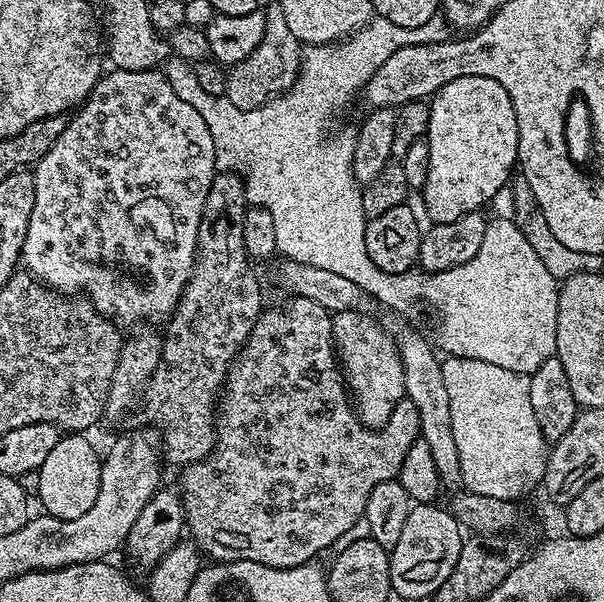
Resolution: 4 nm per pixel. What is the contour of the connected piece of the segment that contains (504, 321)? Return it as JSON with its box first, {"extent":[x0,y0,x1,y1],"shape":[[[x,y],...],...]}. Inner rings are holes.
{"extent":[165,16,561,375],"shape":[[[375,16],[372,17],[367,25],[362,26],[360,30],[356,30],[354,34],[348,34],[346,38],[338,42],[328,42],[325,46],[308,45],[303,51],[303,63],[299,66],[299,78],[291,85],[286,94],[279,95],[278,98],[274,99],[273,104],[268,104],[261,108],[253,108],[252,110],[233,108],[233,104],[229,104],[226,96],[222,98],[209,96],[209,92],[205,92],[201,88],[201,83],[197,80],[197,72],[194,65],[186,62],[184,58],[174,56],[167,58],[165,73],[169,84],[173,84],[173,92],[177,92],[177,96],[181,96],[181,100],[185,100],[185,104],[189,104],[191,107],[197,108],[197,112],[201,112],[201,120],[205,120],[205,124],[209,128],[209,136],[213,136],[216,167],[223,172],[238,172],[246,184],[245,194],[248,205],[263,207],[273,216],[273,228],[276,229],[278,253],[282,257],[285,257],[288,261],[305,263],[311,267],[326,269],[329,272],[353,280],[353,284],[357,284],[357,288],[365,288],[365,292],[369,292],[371,299],[374,299],[379,306],[388,306],[389,309],[396,310],[399,313],[396,315],[402,316],[407,320],[415,320],[411,318],[422,316],[423,300],[425,300],[426,304],[431,306],[432,312],[435,313],[435,322],[439,325],[439,338],[443,341],[443,346],[447,349],[446,353],[448,355],[472,357],[473,360],[483,360],[486,363],[497,364],[498,367],[507,368],[510,372],[530,375],[533,372],[537,372],[537,368],[541,368],[541,364],[545,364],[545,360],[555,357],[555,349],[557,348],[557,308],[559,307],[559,288],[561,282],[560,279],[555,278],[545,268],[544,261],[540,259],[537,252],[533,250],[532,245],[526,240],[525,232],[518,221],[510,218],[492,217],[487,222],[485,236],[481,239],[481,244],[477,248],[477,256],[473,256],[473,260],[465,260],[465,264],[457,264],[457,268],[434,272],[424,272],[422,269],[412,268],[406,270],[403,274],[390,274],[389,272],[381,272],[381,268],[377,268],[377,264],[373,264],[373,260],[369,260],[369,252],[365,248],[365,228],[367,227],[368,216],[363,211],[363,190],[360,183],[356,182],[353,176],[355,130],[349,128],[349,130],[331,131],[331,125],[335,122],[335,114],[341,113],[343,106],[350,104],[351,97],[354,94],[358,95],[362,91],[363,87],[367,85],[367,81],[373,76],[373,72],[377,72],[377,68],[381,68],[381,64],[385,64],[385,60],[389,60],[389,56],[393,56],[393,52],[397,52],[397,48],[405,48],[413,44],[421,44],[422,42],[440,41],[440,23],[438,21],[423,22],[422,24],[418,24],[419,26],[413,27],[412,30],[406,30],[405,27],[399,25],[398,21],[390,22],[384,18]]]}

